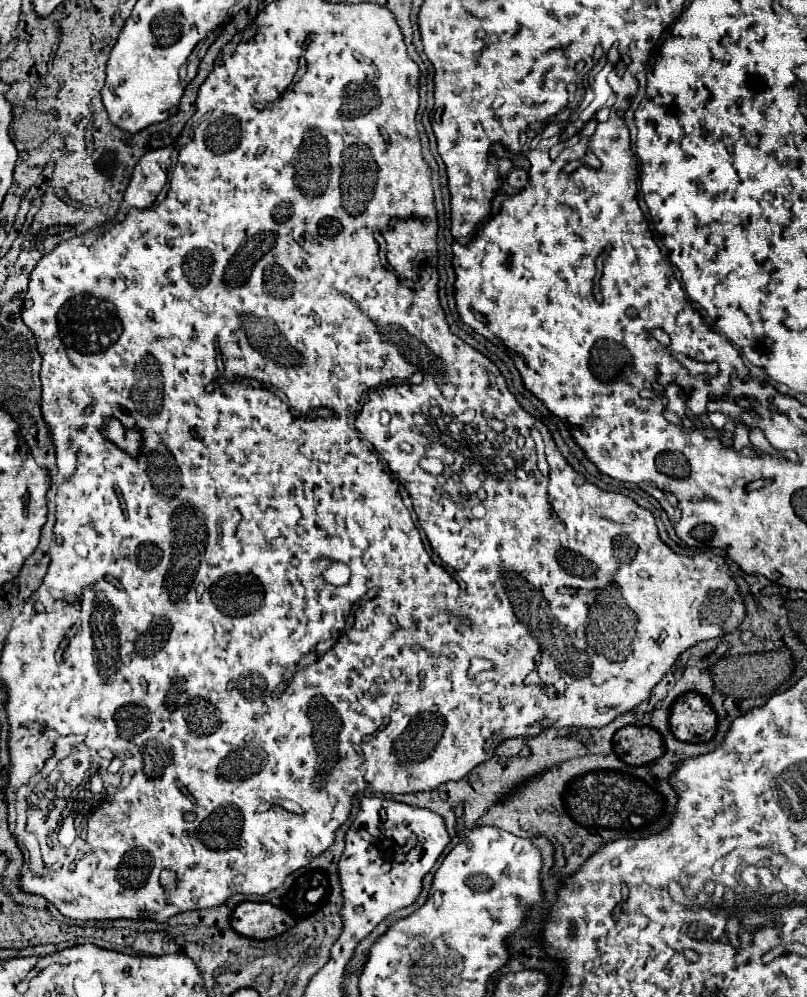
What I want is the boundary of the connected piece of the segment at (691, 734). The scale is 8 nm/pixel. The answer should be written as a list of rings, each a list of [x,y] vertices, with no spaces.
[[[698,692],[680,696],[670,710],[672,734],[682,742],[708,742],[714,738],[718,714],[712,710],[710,700]]]

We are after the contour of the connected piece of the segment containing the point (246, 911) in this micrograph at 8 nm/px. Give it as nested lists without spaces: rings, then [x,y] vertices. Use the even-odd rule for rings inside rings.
[[[242,902],[232,912],[232,928],[254,940],[266,940],[280,936],[294,926],[296,918],[288,914],[284,908],[268,904],[268,902]]]

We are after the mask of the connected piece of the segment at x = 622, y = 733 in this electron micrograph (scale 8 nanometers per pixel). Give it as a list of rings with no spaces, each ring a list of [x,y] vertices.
[[[626,726],[614,734],[614,752],[630,766],[646,766],[666,754],[662,736],[648,726]]]

